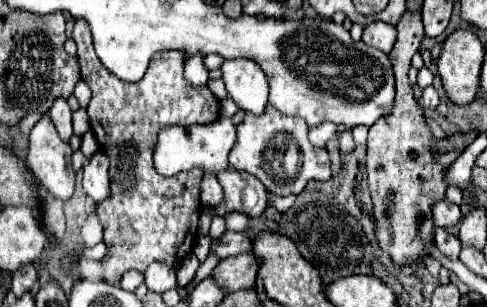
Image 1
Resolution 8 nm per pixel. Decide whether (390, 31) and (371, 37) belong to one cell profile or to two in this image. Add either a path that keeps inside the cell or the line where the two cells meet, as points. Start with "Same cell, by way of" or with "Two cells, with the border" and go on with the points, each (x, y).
Same cell, by way of (380, 33)

